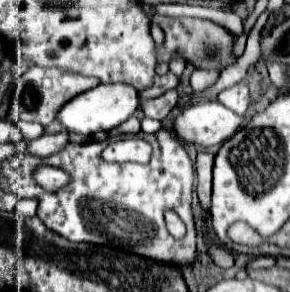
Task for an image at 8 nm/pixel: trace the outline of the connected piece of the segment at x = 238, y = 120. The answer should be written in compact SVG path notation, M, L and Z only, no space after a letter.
M209 100L183 110L175 118L175 132L191 144L215 146L231 138L245 122L245 114L235 114L217 100Z

